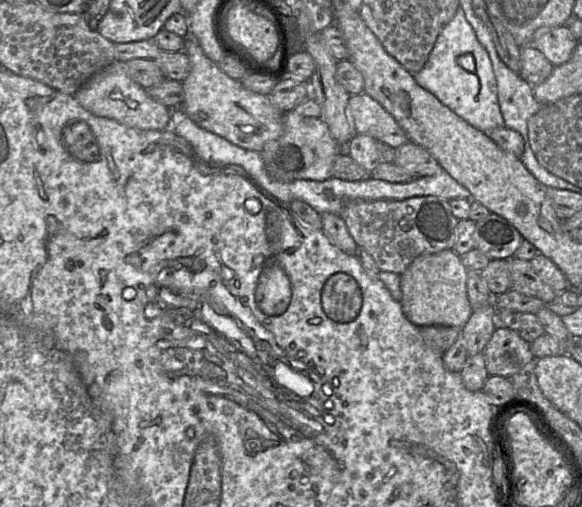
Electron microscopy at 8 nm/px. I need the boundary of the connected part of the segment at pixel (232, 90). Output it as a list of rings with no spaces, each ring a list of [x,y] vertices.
[[[188,22],[188,32],[187,34],[183,37],[185,39],[185,52],[188,55],[188,58],[191,62],[191,70],[188,74],[188,76],[182,81],[183,84],[183,91],[184,91],[184,98],[183,98],[183,102],[181,104],[181,106],[177,107],[177,108],[181,108],[185,114],[199,127],[210,131],[224,139],[226,139],[227,141],[231,142],[232,144],[235,144],[243,149],[246,150],[250,150],[250,151],[255,151],[255,152],[261,152],[264,145],[272,140],[277,139],[283,131],[283,122],[282,122],[282,118],[283,118],[283,114],[285,112],[280,111],[275,105],[273,105],[269,99],[268,96],[266,95],[262,95],[262,94],[258,94],[255,93],[253,91],[250,91],[248,89],[246,89],[239,80],[235,80],[231,77],[229,77],[227,74],[225,74],[219,67],[218,64],[216,62],[213,62],[211,59],[209,59],[204,51],[202,50],[199,41],[197,39],[197,37],[195,36],[195,34],[193,34],[190,30],[189,30],[189,22]]]

